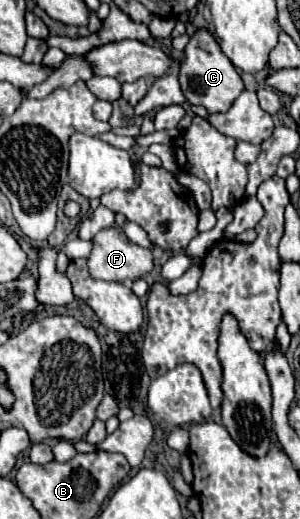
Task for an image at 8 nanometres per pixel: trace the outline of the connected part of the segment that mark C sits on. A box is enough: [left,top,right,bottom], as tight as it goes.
[179,29,243,113]

